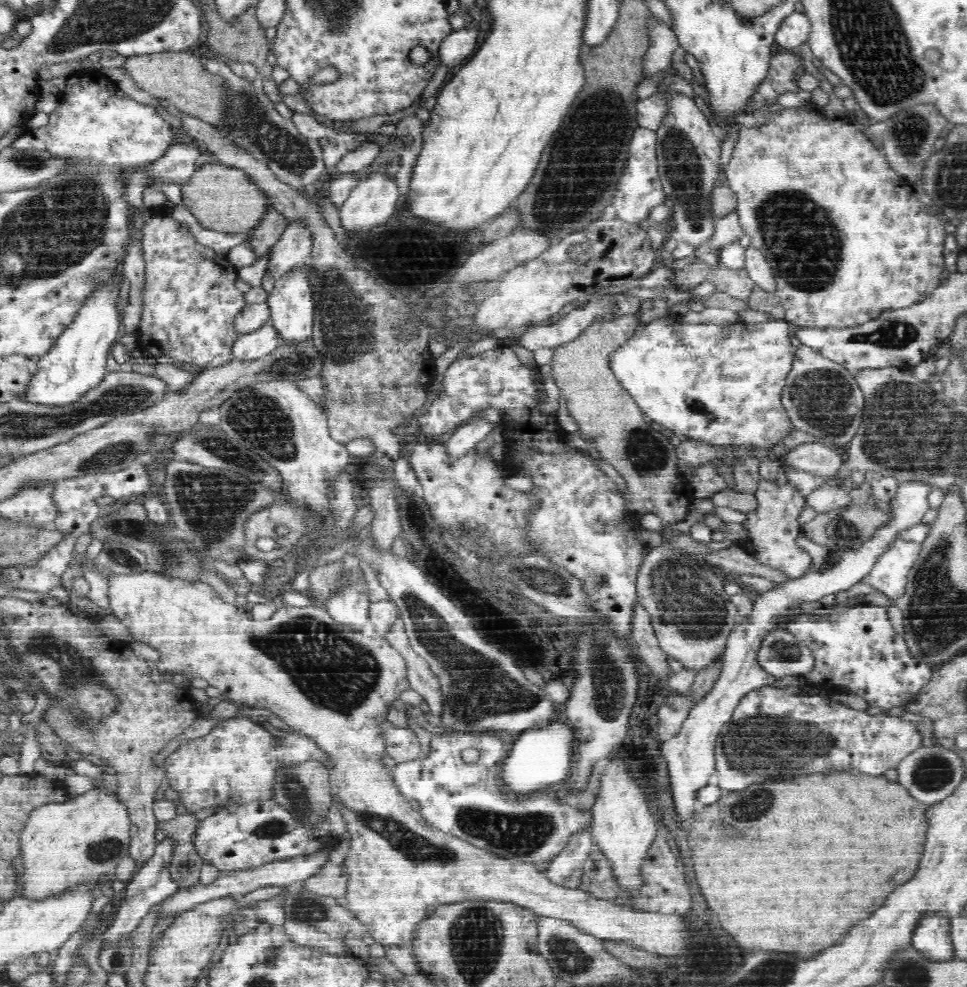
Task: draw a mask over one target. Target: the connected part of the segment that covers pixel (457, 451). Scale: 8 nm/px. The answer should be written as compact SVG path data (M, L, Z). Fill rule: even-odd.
M486 420L466 422L468 423L459 425L444 444L451 458L460 458L461 455L468 454L468 450L472 450L480 440L489 436L494 426Z

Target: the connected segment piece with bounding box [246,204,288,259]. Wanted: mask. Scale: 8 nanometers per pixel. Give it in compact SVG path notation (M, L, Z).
M268 204L260 224L252 230L252 237L246 244L255 252L257 259L262 258L280 240L287 226L287 218L275 210L274 206Z

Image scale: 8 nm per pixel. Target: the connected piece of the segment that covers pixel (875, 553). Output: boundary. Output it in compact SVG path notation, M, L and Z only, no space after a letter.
M918 481L900 483L896 498L889 502L891 521L888 521L887 525L880 526L876 536L870 538L858 550L847 551L838 547L834 548L832 545L821 546L806 538L804 534L800 534L797 544L808 552L812 559L809 571L802 578L777 583L771 590L756 593L752 612L738 622L729 634L722 670L716 684L688 712L688 718L684 720L682 730L661 744L662 755L666 758L668 770L670 770L671 792L674 792L675 808L684 820L688 820L690 816L694 817L698 790L704 788L709 778L715 774L716 738L722 726L732 718L740 699L751 690L768 686L779 679L768 674L757 661L757 650L761 647L766 634L781 626L785 611L803 603L821 601L825 596L848 590L854 584L862 582L876 564L876 560L897 542L897 534L922 522L922 518L930 509L928 495L932 490L933 487L928 483Z

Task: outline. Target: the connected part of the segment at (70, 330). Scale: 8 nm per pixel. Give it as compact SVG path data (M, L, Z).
M115 278L83 302L74 322L64 329L50 350L37 358L36 372L15 398L44 406L66 406L78 402L90 388L97 387L106 378L108 352L122 333L118 314L121 280Z

